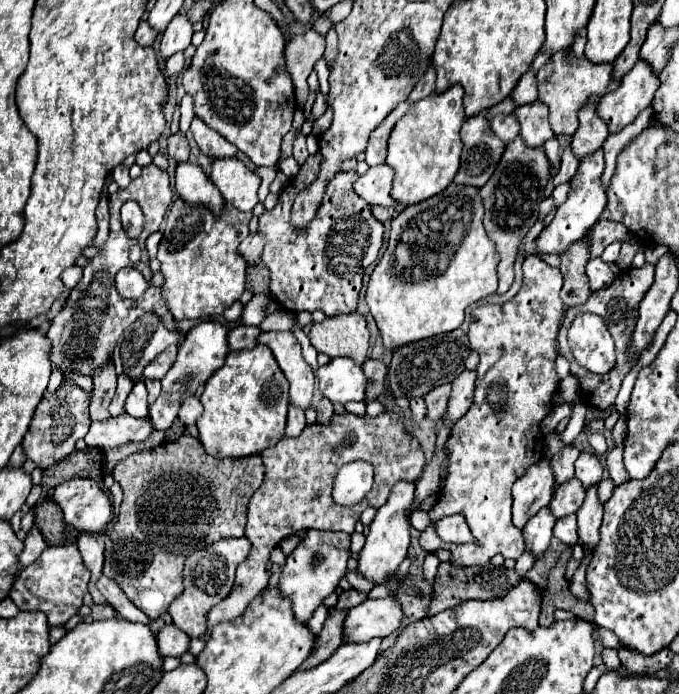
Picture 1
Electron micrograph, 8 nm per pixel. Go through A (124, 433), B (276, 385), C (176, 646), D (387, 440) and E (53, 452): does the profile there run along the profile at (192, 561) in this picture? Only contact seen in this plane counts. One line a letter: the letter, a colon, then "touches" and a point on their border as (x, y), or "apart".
A: apart
B: apart
C: touches (181, 630)
D: touches (231, 588)
E: apart

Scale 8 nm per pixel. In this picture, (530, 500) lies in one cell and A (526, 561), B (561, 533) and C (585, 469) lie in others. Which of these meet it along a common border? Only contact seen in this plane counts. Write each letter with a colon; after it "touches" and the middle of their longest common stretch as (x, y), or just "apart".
A: apart
B: apart
C: apart

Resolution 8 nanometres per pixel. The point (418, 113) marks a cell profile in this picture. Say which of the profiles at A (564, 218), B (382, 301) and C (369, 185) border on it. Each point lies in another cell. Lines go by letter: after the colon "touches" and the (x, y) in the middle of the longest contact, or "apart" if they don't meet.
A: apart
B: touches (429, 197)
C: touches (392, 181)

